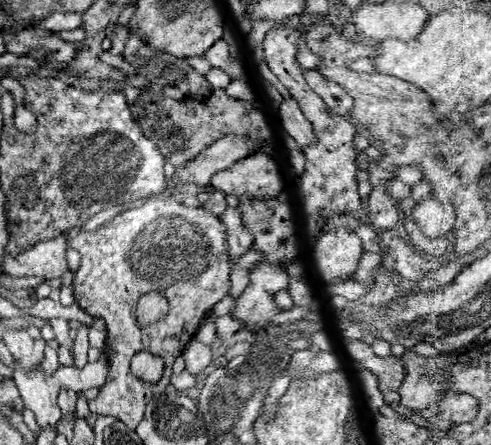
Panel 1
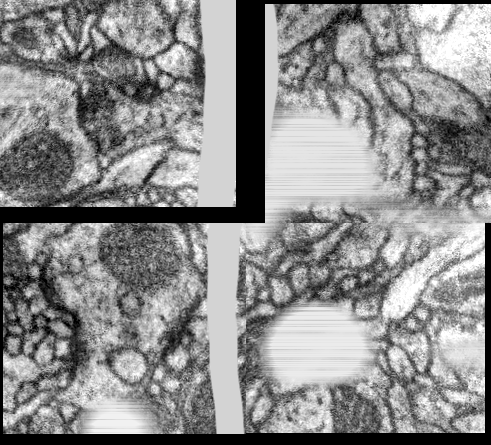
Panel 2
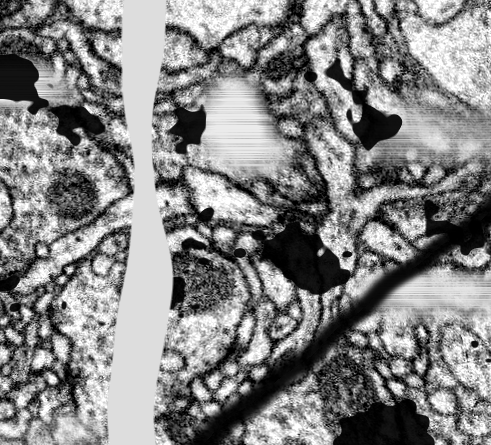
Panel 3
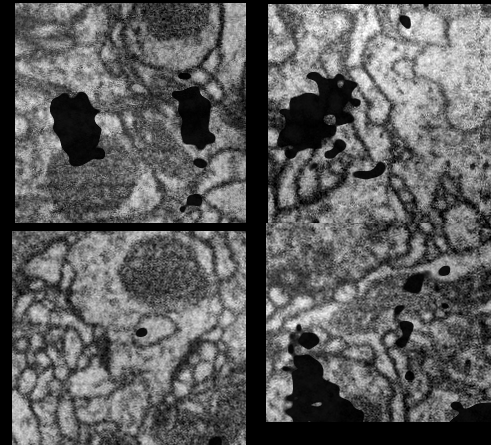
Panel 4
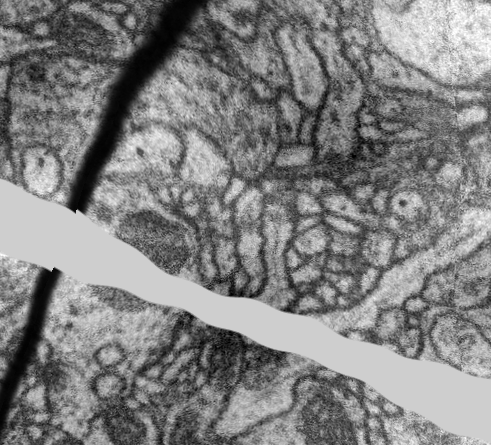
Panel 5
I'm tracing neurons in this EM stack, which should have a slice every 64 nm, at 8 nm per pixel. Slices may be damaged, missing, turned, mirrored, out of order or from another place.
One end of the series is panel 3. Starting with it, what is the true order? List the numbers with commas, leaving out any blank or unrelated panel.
3, 5, 2, 1, 4

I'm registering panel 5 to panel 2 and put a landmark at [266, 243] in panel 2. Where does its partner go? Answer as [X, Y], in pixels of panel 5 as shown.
[244, 235]

